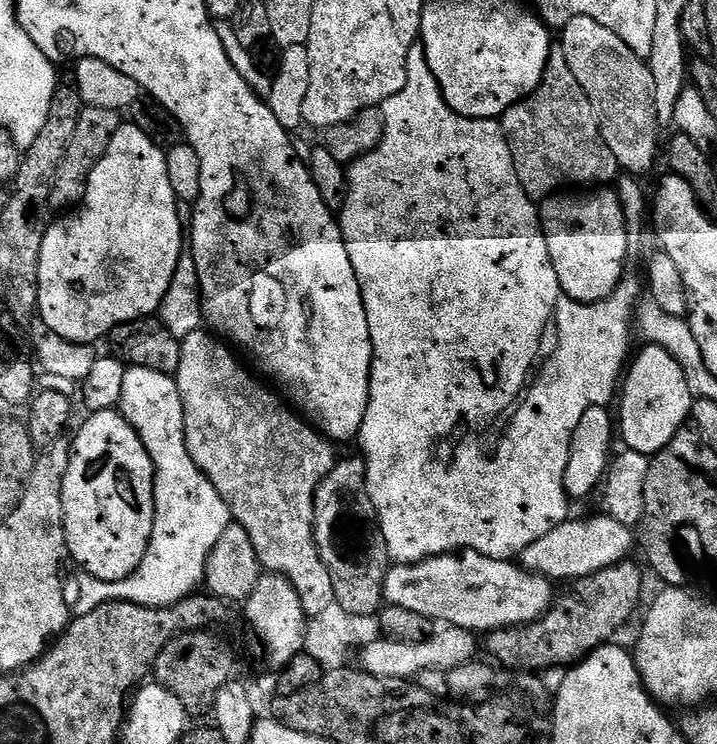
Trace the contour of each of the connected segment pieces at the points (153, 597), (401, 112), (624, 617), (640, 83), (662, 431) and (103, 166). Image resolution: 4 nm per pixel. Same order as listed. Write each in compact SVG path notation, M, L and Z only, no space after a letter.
M128 368L122 378L118 411L128 419L130 426L134 426L138 438L142 438L142 446L146 446L156 471L154 530L138 570L125 580L106 582L88 572L76 574L78 590L72 602L76 616L90 614L90 610L111 604L113 600L125 600L147 608L171 608L180 600L187 600L199 589L196 587L204 584L204 567L210 550L214 550L218 538L222 538L222 530L233 523L226 502L222 502L210 478L198 470L194 458L190 458L186 450L182 398L172 376L158 374L158 370Z
M417 42L410 50L406 86L382 107L382 142L370 154L347 165L348 197L338 213L346 254L350 254L350 266L354 266L362 290L372 343L370 398L358 437L359 451L366 466L368 497L380 521L388 555L396 564L416 564L432 556L446 556L461 550L512 560L519 557L526 546L534 546L538 538L546 538L550 530L569 519L570 501L564 479L566 462L570 462L572 431L578 427L586 410L611 405L612 395L613 400L617 395L622 373L630 360L628 339L632 336L632 311L636 308L636 295L642 292L642 284L632 274L625 275L615 292L597 304L583 304L561 293L558 274L554 274L550 262L544 225L540 223L540 209L537 201L522 190L522 182L518 182L514 158L510 158L510 146L500 129L499 119L471 120L450 110L430 70L430 62L426 62L423 44Z
M632 562L615 564L606 570L598 570L589 576L581 576L571 585L572 592L565 596L557 595L551 608L532 624L520 624L516 628L497 628L487 633L488 652L501 669L513 668L519 674L544 674L547 668L567 669L575 666L585 656L613 639L615 632L620 632L628 624L628 619L636 612L640 604L640 595L644 592L644 576L632 565Z
M574 18L559 33L558 46L566 54L566 62L570 62L570 71L578 78L578 86L586 90L586 98L590 98L590 106L596 115L602 138L606 146L610 146L610 154L620 163L621 169L628 174L641 174L652 168L656 160L656 111L654 110L654 74L650 74L648 61L643 56L634 54L614 30L606 30L602 22L594 22L594 18Z
M648 344L640 353L631 357L622 380L620 400L620 416L618 412L618 436L624 439L623 447L630 452L637 452L649 458L667 446L670 438L678 434L681 428L689 423L694 397L682 366L678 366L675 358L656 344Z
M134 122L121 123L90 174L84 199L71 214L61 215L57 224L49 223L36 267L36 307L39 319L54 334L75 344L92 344L103 341L122 322L159 313L174 270L186 252L186 228L180 225L181 205L170 186L167 157L167 151Z

